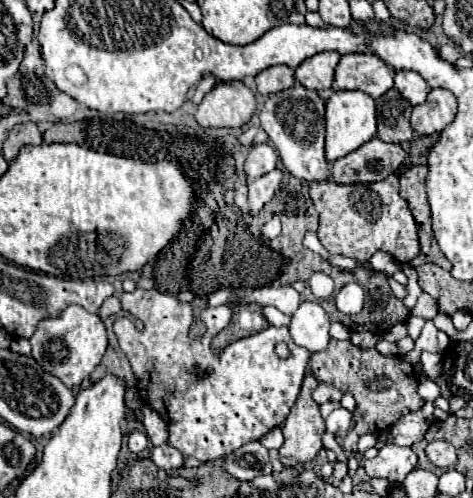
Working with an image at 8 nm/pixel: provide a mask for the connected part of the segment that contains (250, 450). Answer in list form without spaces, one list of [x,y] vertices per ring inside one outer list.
[[[251,441],[241,449],[225,455],[223,469],[239,481],[251,481],[259,475],[271,475],[269,453],[259,441]]]

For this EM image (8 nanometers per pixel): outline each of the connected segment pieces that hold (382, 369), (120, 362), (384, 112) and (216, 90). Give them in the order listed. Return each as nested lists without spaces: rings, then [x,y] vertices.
[[[331,339],[325,351],[313,353],[309,367],[313,375],[333,385],[333,365],[329,365],[329,357],[341,357],[345,361],[335,365],[335,387],[343,393],[351,393],[357,401],[357,411],[361,413],[363,421],[371,427],[371,431],[385,431],[389,429],[403,413],[417,411],[423,407],[423,399],[417,395],[417,377],[409,363],[403,363],[399,357],[385,357],[377,349],[363,351],[355,347],[351,341],[337,341]]]
[[[111,315],[111,317],[105,319],[105,329],[107,329],[107,335],[109,335],[109,347],[107,347],[107,353],[105,353],[103,361],[99,363],[99,367],[91,373],[91,381],[99,381],[101,377],[105,377],[105,373],[113,373],[115,377],[121,377],[123,381],[127,381],[127,385],[135,387],[137,377],[133,375],[131,365],[129,365],[125,353],[119,349],[117,337],[115,337],[115,333],[111,329],[115,319],[117,319],[117,315]]]
[[[389,89],[377,101],[377,137],[385,143],[401,143],[413,139],[413,129],[409,125],[411,103],[397,93],[397,89]]]
[[[241,81],[217,83],[199,103],[195,119],[201,127],[243,127],[255,113],[255,93]]]

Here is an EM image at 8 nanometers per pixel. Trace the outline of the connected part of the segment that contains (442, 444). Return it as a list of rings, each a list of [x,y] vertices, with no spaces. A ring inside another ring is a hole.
[[[431,441],[425,447],[425,453],[433,465],[455,465],[457,463],[457,449],[447,441]]]

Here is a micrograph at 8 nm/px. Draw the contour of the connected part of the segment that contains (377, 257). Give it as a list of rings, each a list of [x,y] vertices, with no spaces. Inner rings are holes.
[[[377,251],[377,253],[373,255],[373,259],[371,259],[371,267],[377,269],[377,271],[383,271],[383,273],[387,273],[387,275],[393,275],[395,271],[401,269],[401,263],[399,263],[393,255],[389,255],[389,253],[385,253],[385,251]]]

